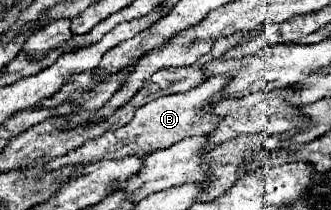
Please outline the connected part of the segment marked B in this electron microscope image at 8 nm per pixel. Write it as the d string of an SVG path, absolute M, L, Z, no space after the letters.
M219 74L219 76L211 76L207 78L201 86L183 92L183 94L171 94L171 96L163 96L157 98L145 106L141 106L133 120L127 122L125 126L117 128L117 130L109 130L105 134L101 134L99 138L87 140L83 146L57 156L53 160L47 162L47 170L55 170L67 164L91 164L97 162L99 158L123 158L127 154L151 154L159 148L167 148L187 136L201 136L201 134L209 134L211 130L215 130L219 126L219 116L215 116L211 112L211 108L215 106L213 98L229 84L231 74Z

